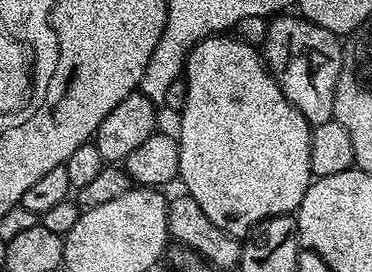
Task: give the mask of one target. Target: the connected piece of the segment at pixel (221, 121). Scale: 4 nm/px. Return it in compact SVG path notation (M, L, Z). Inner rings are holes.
M227 33L211 35L208 39L202 39L193 50L187 54L185 64L185 82L187 85L187 96L185 105L179 119L179 179L184 183L186 194L201 205L201 210L205 212L205 217L217 225L217 229L225 229L225 233L236 237L246 236L251 228L257 226L261 220L269 218L270 215L289 215L298 212L301 201L305 197L308 187L313 182L311 166L309 165L309 149L311 148L312 126L305 121L305 117L289 100L281 93L281 89L276 85L275 78L267 70L263 56L254 46L244 43L238 37L232 37Z

